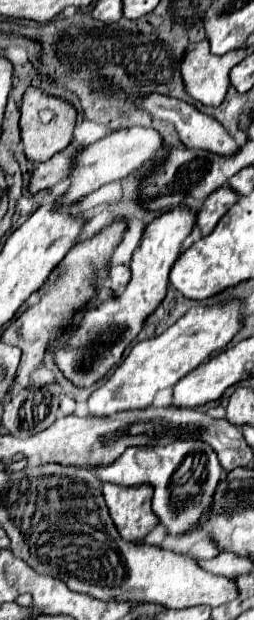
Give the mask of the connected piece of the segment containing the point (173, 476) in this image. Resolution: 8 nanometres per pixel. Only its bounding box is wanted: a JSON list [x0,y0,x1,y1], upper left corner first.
[94,439,224,537]

